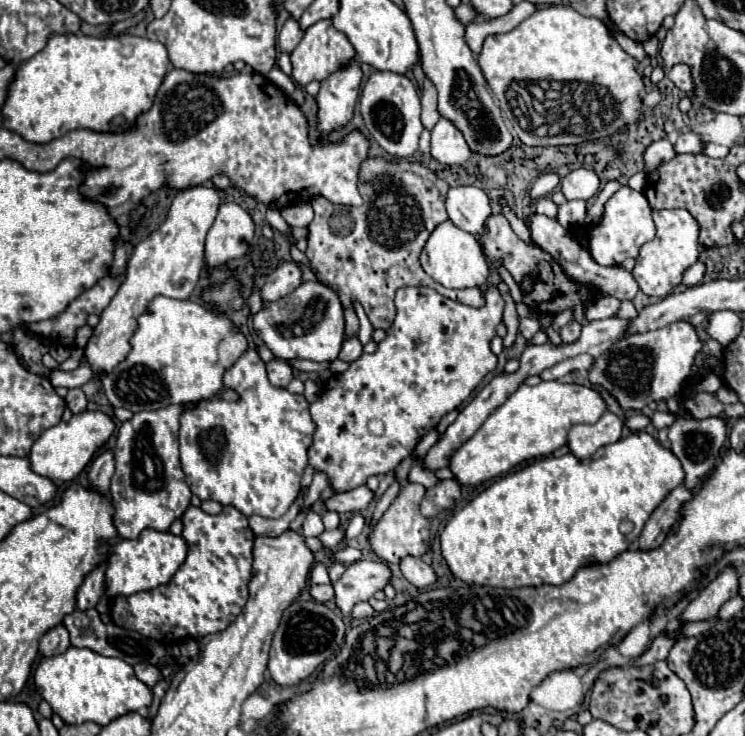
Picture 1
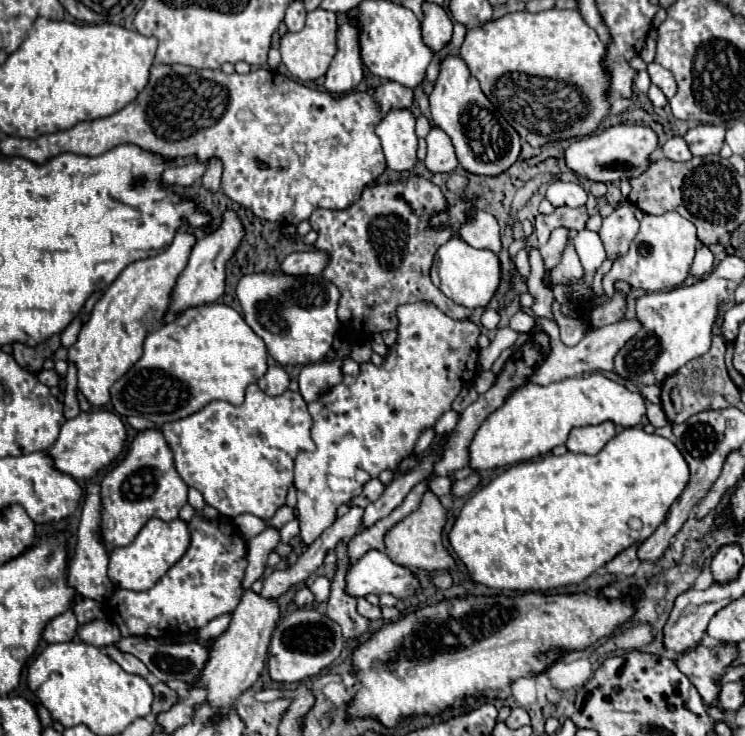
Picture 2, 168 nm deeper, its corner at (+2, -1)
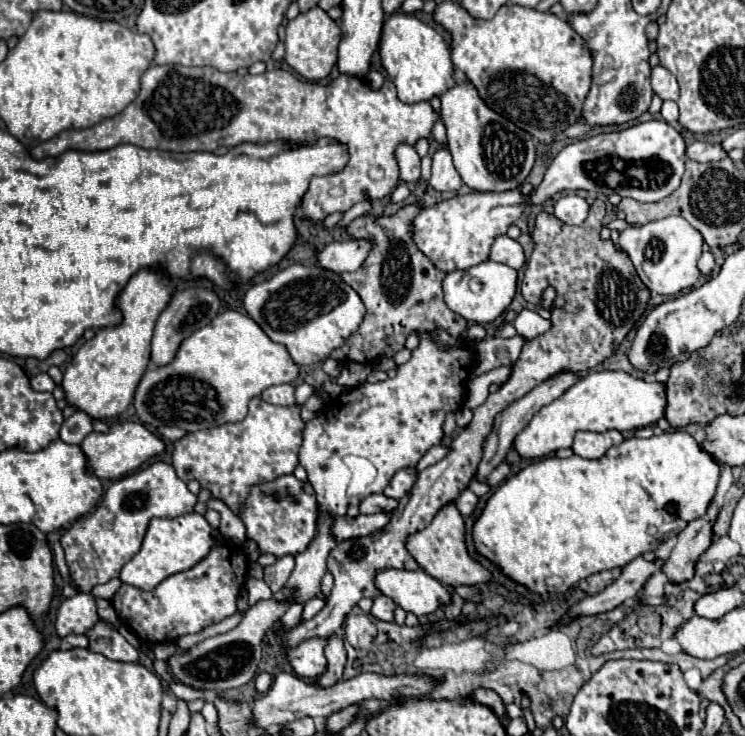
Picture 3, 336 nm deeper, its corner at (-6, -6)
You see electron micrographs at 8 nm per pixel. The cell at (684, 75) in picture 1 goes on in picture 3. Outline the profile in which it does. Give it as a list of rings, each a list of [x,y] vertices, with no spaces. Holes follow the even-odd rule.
[[[663,66],[653,68],[651,86],[653,86],[653,92],[661,100],[679,100],[679,84],[677,84],[675,76],[667,68],[663,68]]]

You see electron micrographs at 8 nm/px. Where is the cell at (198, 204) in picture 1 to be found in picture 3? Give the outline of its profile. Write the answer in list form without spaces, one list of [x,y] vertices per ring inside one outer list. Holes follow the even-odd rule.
[[[145,270],[129,280],[119,294],[117,306],[123,312],[123,324],[113,328],[101,328],[95,338],[87,340],[63,374],[63,392],[69,406],[85,412],[93,420],[109,420],[123,414],[133,402],[135,388],[149,366],[149,344],[157,316],[171,300],[173,286],[163,272]]]

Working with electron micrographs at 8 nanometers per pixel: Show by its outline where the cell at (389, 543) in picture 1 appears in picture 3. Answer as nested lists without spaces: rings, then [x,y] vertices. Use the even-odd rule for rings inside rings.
[[[447,504],[445,508],[441,508],[425,530],[413,534],[407,540],[407,550],[427,574],[431,574],[433,578],[437,578],[447,586],[453,586],[453,588],[475,586],[475,584],[487,584],[491,580],[491,572],[479,562],[475,562],[467,552],[465,522],[463,522],[463,516],[457,512],[455,504]]]

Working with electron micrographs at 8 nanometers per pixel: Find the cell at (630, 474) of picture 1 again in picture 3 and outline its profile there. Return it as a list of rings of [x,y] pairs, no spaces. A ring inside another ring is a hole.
[[[675,430],[675,432],[663,432],[663,434],[655,434],[651,438],[627,438],[617,446],[611,446],[603,458],[599,460],[587,460],[581,458],[577,454],[573,454],[571,458],[543,458],[537,462],[531,462],[529,466],[525,466],[521,472],[517,472],[515,476],[507,478],[505,484],[501,482],[495,492],[491,494],[491,498],[487,500],[487,506],[483,510],[483,514],[479,516],[479,520],[473,526],[473,540],[477,546],[477,552],[485,558],[489,558],[491,562],[495,562],[503,574],[507,574],[509,578],[513,578],[515,582],[527,586],[529,590],[535,592],[551,592],[551,578],[557,580],[559,584],[555,586],[557,592],[567,592],[571,588],[575,588],[579,584],[579,580],[585,580],[587,576],[595,574],[595,572],[603,572],[603,570],[611,570],[611,568],[623,568],[625,564],[629,564],[631,560],[635,560],[637,556],[643,556],[647,552],[655,551],[665,538],[677,536],[691,520],[697,520],[701,516],[705,516],[707,506],[711,504],[715,492],[717,492],[717,484],[719,484],[719,476],[721,476],[721,466],[717,460],[713,460],[713,456],[709,452],[703,450],[703,446],[687,432]]]

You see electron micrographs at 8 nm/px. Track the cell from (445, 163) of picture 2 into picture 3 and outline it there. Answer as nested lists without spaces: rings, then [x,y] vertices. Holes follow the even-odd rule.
[[[441,148],[433,154],[433,168],[431,168],[429,184],[437,192],[457,192],[463,186],[461,176],[457,176],[457,170],[453,166],[453,160],[447,148]]]

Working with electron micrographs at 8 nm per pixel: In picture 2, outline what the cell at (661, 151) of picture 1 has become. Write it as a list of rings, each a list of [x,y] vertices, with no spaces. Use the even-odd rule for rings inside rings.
[[[673,137],[669,139],[663,147],[661,147],[663,157],[671,159],[671,161],[689,161],[691,159],[691,151],[687,147],[687,143],[683,141],[683,137]]]

